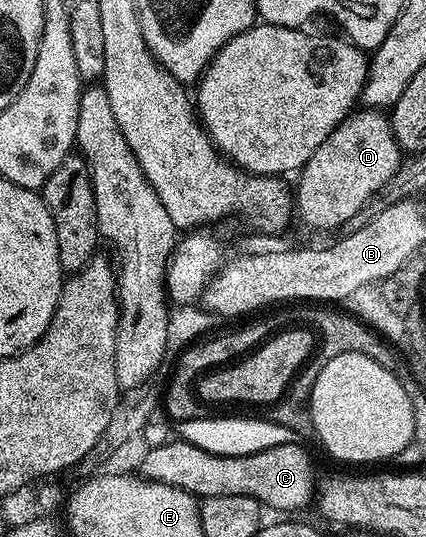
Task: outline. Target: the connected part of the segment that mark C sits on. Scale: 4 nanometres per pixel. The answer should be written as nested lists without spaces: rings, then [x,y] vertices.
[[[184,439],[172,440],[144,450],[142,478],[185,489],[200,500],[218,495],[248,495],[264,508],[272,507],[275,511],[299,511],[316,498],[317,474],[311,468],[306,449],[299,443],[275,445],[249,456],[217,456]]]

